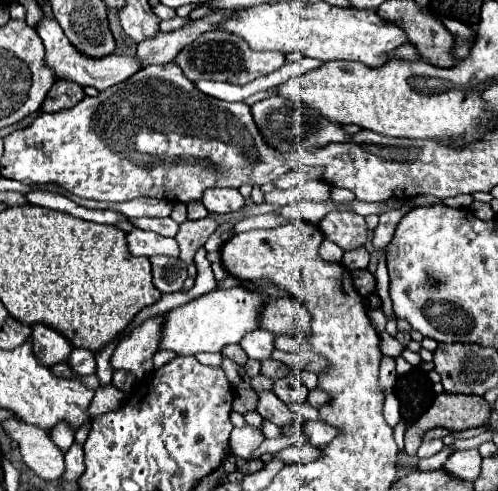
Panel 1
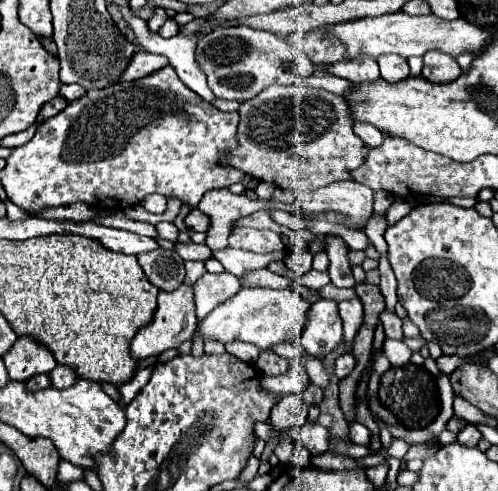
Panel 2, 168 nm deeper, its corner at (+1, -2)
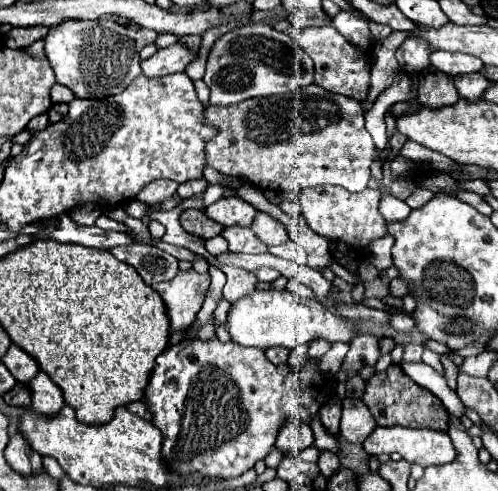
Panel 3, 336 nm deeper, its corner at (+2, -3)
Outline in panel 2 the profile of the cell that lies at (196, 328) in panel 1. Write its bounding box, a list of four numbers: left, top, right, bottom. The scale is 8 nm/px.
[200,289,310,349]

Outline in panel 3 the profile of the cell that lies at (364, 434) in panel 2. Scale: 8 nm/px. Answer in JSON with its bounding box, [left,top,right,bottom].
[363,426,455,466]

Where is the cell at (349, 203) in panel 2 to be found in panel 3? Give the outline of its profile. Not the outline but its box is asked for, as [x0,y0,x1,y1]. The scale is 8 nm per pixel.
[299,186,387,250]

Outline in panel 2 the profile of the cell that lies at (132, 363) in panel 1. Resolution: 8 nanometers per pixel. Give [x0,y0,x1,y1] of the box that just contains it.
[132,283,196,359]

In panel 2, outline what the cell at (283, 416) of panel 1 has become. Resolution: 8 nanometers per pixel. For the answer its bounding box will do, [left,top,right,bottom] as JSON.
[288,423,330,457]

